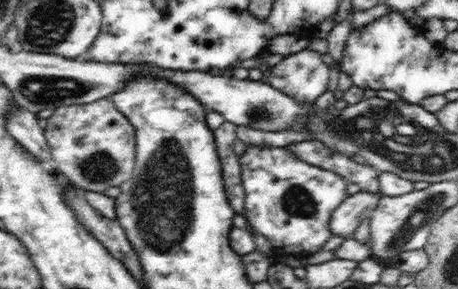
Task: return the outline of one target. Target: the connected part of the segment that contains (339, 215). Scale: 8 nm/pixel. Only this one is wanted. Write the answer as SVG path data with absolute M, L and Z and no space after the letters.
M362 190L354 195L348 195L333 211L328 222L331 235L345 237L345 239L355 236L359 224L365 218L370 218L382 196L381 191L371 194Z

